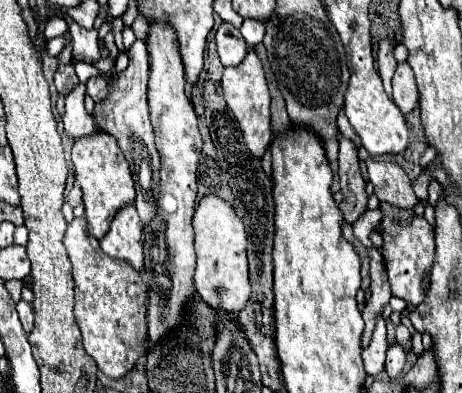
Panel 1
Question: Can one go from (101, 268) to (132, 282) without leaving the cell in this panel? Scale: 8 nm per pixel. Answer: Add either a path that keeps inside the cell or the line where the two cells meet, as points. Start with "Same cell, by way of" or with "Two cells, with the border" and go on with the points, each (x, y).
Same cell, by way of (110, 282), (121, 276)

